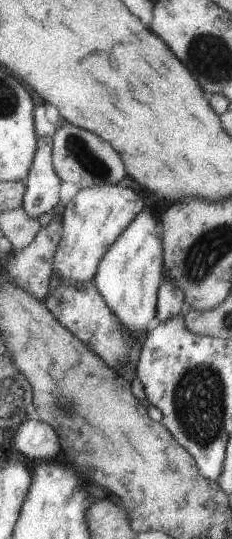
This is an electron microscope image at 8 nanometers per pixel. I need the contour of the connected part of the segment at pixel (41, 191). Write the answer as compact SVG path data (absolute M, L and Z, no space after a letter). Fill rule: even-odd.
M43 106L35 107L34 131L37 135L37 148L24 180L25 190L22 196L22 209L32 219L44 212L51 213L59 202L61 180L54 171L50 155L52 136L56 128L57 126L45 117Z

